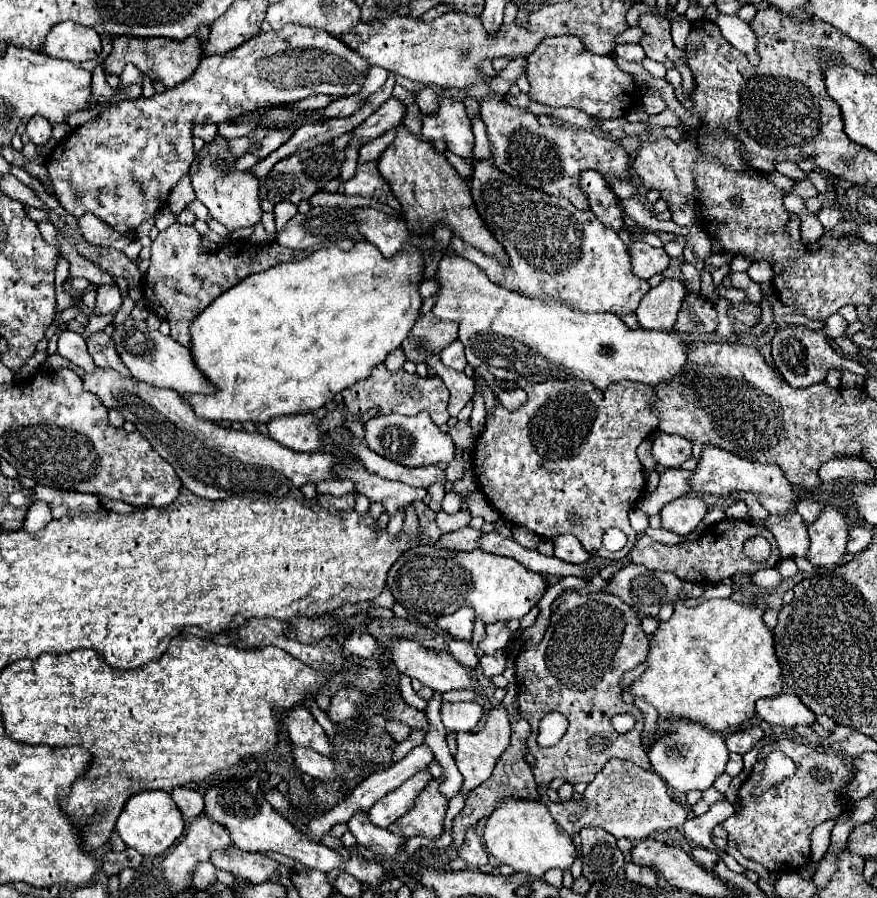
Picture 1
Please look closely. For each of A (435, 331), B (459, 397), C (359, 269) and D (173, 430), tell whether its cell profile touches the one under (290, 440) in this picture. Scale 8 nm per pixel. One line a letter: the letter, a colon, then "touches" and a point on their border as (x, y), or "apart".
A: apart
B: apart
C: touches (287, 414)
D: touches (290, 448)

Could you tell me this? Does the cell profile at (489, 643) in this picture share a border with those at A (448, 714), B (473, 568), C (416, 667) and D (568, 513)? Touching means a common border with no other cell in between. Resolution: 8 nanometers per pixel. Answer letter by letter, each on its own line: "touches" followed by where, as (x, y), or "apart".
A: apart
B: touches (495, 621)
C: apart
D: apart

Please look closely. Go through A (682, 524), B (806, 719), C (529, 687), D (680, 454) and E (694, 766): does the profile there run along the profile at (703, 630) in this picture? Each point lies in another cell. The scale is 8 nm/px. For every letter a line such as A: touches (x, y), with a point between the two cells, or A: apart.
A: apart
B: touches (764, 698)
C: touches (648, 648)
D: apart
E: touches (698, 723)

